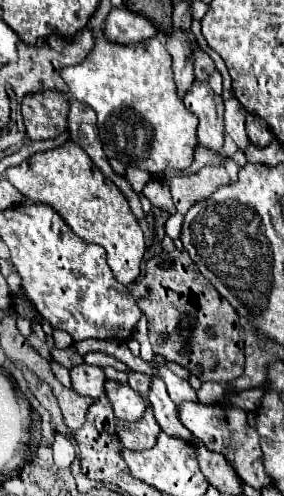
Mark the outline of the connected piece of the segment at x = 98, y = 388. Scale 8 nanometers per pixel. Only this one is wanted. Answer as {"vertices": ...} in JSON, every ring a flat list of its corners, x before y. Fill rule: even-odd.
{"vertices":[[79,364,79,366,71,368,73,390,81,396,89,396,93,400,103,398,105,396,103,382,105,382,105,374,103,374,103,368,99,368,99,366]]}

